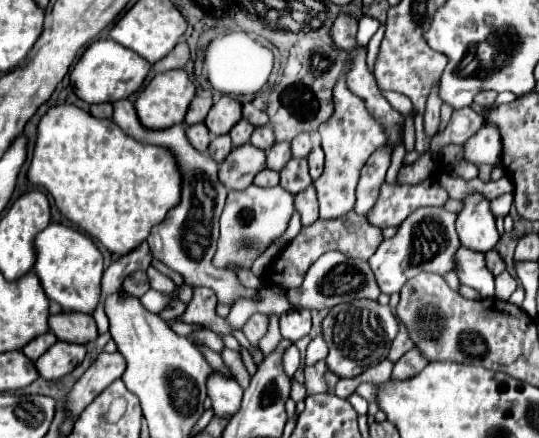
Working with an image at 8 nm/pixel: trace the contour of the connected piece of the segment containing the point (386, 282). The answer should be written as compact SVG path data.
M417 208L401 226L399 232L383 240L377 252L369 258L369 266L377 278L379 290L385 294L399 292L401 286L423 272L445 274L453 270L453 254L459 248L459 238L455 232L455 216L445 208Z

